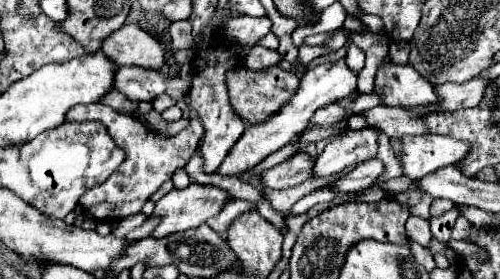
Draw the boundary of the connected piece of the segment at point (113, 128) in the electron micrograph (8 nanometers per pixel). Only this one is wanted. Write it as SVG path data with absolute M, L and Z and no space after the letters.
M95 103L89 107L73 107L69 111L69 121L99 121L107 127L113 141L127 153L127 159L119 165L119 169L99 187L93 187L89 193L85 193L79 201L83 211L91 215L93 219L123 219L127 215L139 213L143 203L165 183L171 179L175 169L181 169L187 165L187 161L197 153L199 143L203 139L203 127L201 119L193 117L189 125L173 135L173 137L159 137L151 129L147 129L137 117L123 115L113 111L111 107L103 103Z

